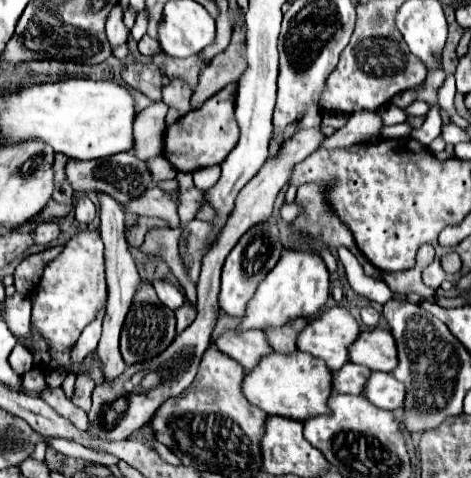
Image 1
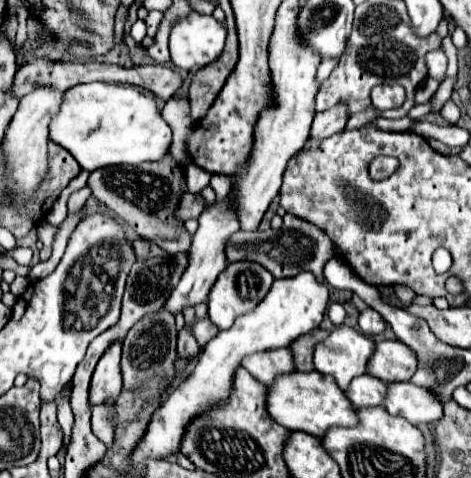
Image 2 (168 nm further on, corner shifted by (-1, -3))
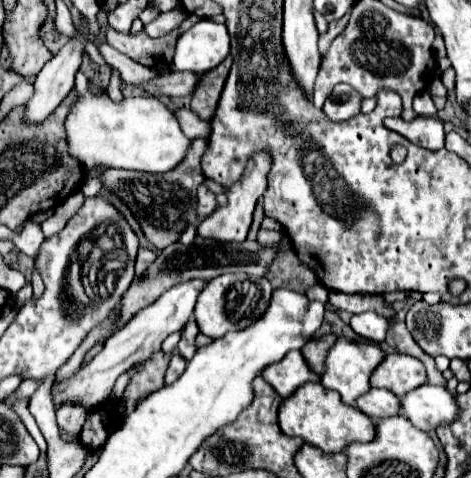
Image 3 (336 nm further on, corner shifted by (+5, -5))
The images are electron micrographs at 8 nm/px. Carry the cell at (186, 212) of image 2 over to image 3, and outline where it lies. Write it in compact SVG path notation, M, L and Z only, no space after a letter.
M201 184L201 186L199 186L199 206L197 206L199 220L203 220L205 216L209 216L215 208L217 208L217 198L215 198L215 194L213 194L205 184Z

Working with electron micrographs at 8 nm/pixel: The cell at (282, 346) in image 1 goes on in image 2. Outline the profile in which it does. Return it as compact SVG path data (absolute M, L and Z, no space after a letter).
M315 328L315 330L311 330L311 334L303 334L303 338L297 338L295 342L291 342L289 350L293 354L295 370L299 370L299 372L313 370L313 348L325 336L327 336L327 330Z

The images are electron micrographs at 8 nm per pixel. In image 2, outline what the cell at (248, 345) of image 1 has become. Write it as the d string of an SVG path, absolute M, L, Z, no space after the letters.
M287 348L263 350L259 354L251 354L251 356L243 358L241 366L245 366L255 380L269 386L269 384L273 384L277 374L285 374L285 372L293 370L293 358Z

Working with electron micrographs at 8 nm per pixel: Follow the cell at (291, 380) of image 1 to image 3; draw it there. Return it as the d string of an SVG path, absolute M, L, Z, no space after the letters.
M307 382L303 384L293 396L289 396L281 408L279 408L279 426L285 434L289 436L299 436L303 438L307 444L313 444L317 448L321 448L323 452L329 452L329 454L337 454L337 452L343 452L345 450L345 444L351 444L351 442L369 442L373 440L375 436L375 422L365 416L359 408L353 408L353 406L347 406L343 404L341 396L337 396L337 392L333 390L327 390L327 388L321 388L319 382Z

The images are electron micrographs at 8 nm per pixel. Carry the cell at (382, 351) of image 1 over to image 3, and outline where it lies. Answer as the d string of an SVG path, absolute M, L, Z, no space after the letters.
M397 352L387 354L383 364L371 376L373 388L391 390L399 398L405 396L405 392L411 392L411 388L419 388L423 384L427 384L425 366L417 358Z

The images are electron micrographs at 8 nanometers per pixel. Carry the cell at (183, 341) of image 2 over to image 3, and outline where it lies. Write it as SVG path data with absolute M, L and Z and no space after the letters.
M173 352L173 358L171 358L171 364L169 364L169 370L167 370L167 376L165 376L165 384L173 384L185 370L185 360L183 356L179 356L177 352Z

